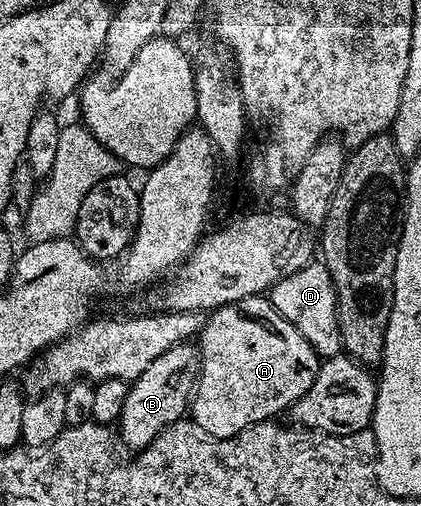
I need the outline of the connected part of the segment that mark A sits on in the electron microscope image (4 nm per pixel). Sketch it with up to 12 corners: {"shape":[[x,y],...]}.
{"shape":[[266,295],[199,331],[189,416],[222,440],[313,386],[321,358]]}

